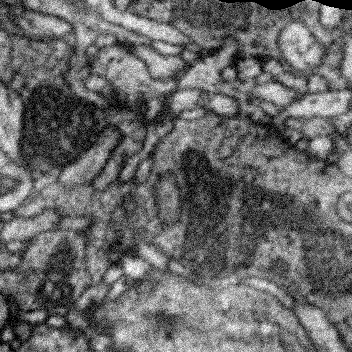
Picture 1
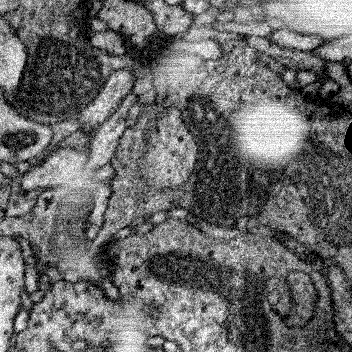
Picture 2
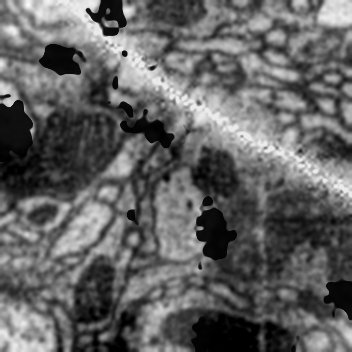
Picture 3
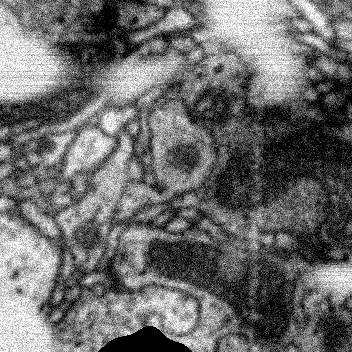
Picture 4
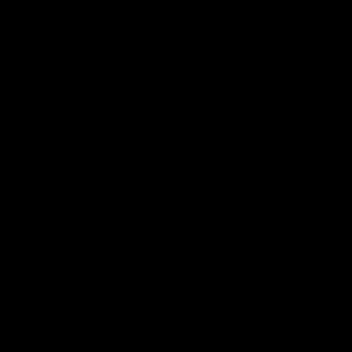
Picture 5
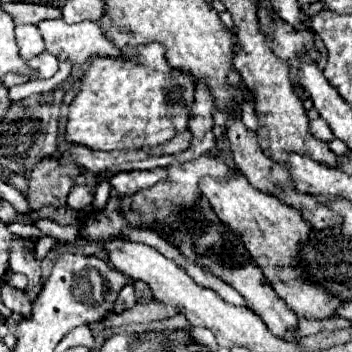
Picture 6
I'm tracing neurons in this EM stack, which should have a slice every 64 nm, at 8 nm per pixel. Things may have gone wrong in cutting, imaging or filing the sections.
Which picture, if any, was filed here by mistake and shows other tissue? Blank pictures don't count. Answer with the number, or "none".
6

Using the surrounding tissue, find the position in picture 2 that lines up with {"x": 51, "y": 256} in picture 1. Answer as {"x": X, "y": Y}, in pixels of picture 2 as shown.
{"x": 61, "y": 207}

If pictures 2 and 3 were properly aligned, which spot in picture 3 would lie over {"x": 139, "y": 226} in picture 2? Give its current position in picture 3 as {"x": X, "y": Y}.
{"x": 160, "y": 291}

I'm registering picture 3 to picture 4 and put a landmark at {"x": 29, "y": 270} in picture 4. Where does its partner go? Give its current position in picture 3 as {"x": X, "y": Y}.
{"x": 37, "y": 340}

